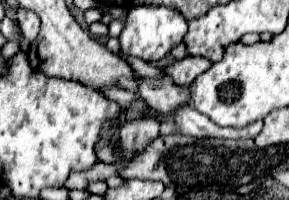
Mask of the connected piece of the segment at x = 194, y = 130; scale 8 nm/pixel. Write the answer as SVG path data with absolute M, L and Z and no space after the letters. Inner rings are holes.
M184 104L174 112L174 122L180 134L190 134L194 138L252 138L262 130L262 120L248 124L248 128L220 128L218 124L212 124L208 116L200 116L190 104Z

